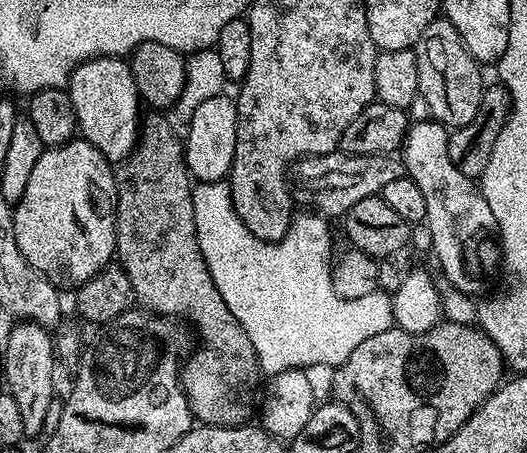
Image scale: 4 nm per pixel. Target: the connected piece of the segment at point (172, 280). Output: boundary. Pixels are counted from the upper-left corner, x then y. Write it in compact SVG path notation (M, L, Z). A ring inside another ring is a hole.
M149 114L142 119L139 125L139 139L137 147L120 161L119 167L116 169L117 178L117 251L116 259L119 261L119 267L127 274L127 278L131 278L131 286L136 303L140 305L146 312L155 312L159 316L168 316L170 318L180 318L182 321L191 323L192 331L201 339L201 345L192 349L191 355L186 359L181 369L181 385L185 391L185 397L189 403L189 408L193 412L194 421L201 424L210 424L211 426L223 426L224 428L238 428L241 424L250 423L249 415L253 412L253 399L257 396L257 387L263 381L263 373L259 366L259 358L255 354L255 346L251 346L251 338L247 338L247 330L243 330L243 326L239 326L239 322L235 318L235 314L231 314L231 310L227 310L227 302L223 302L223 294L219 294L219 290L215 286L215 282L211 278L211 274L207 270L207 262L203 258L203 254L199 250L199 238L195 230L195 206L193 205L193 189L191 177L188 168L185 166L185 149L183 140L180 135L173 133L173 128L164 120L164 115Z

